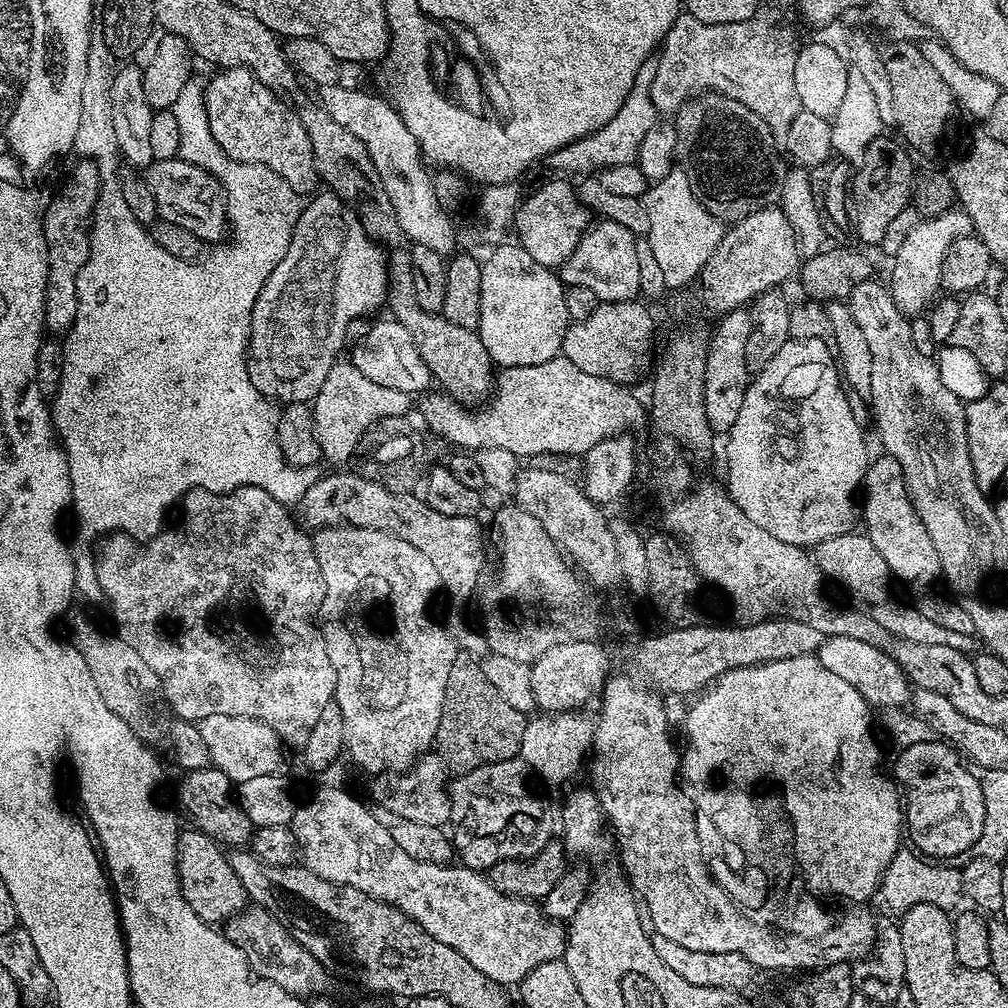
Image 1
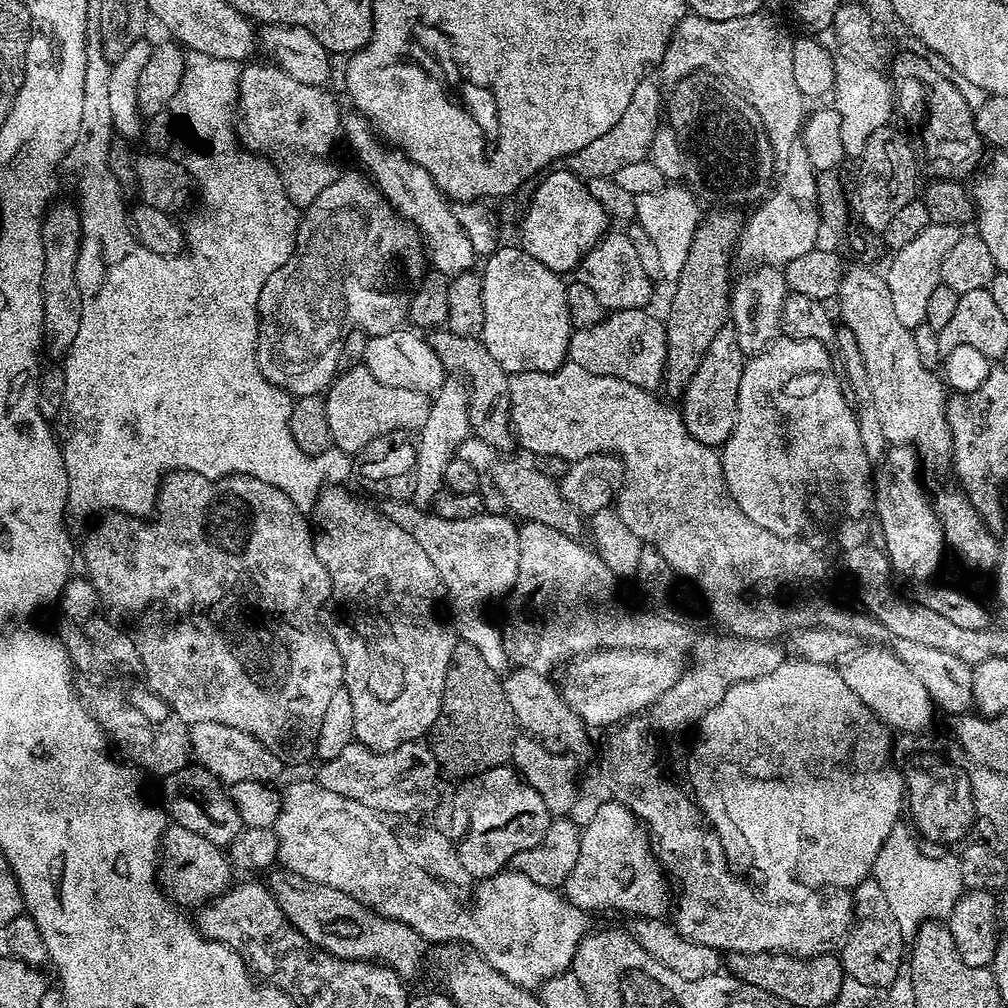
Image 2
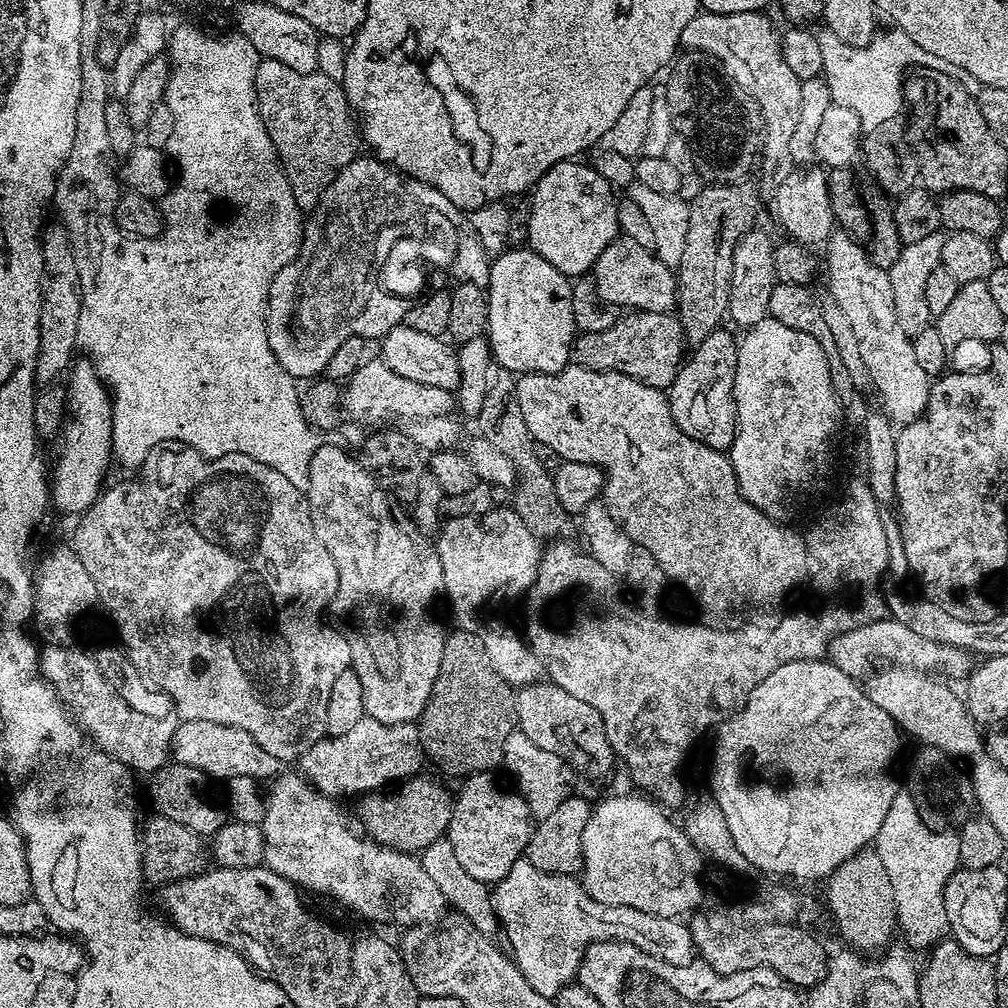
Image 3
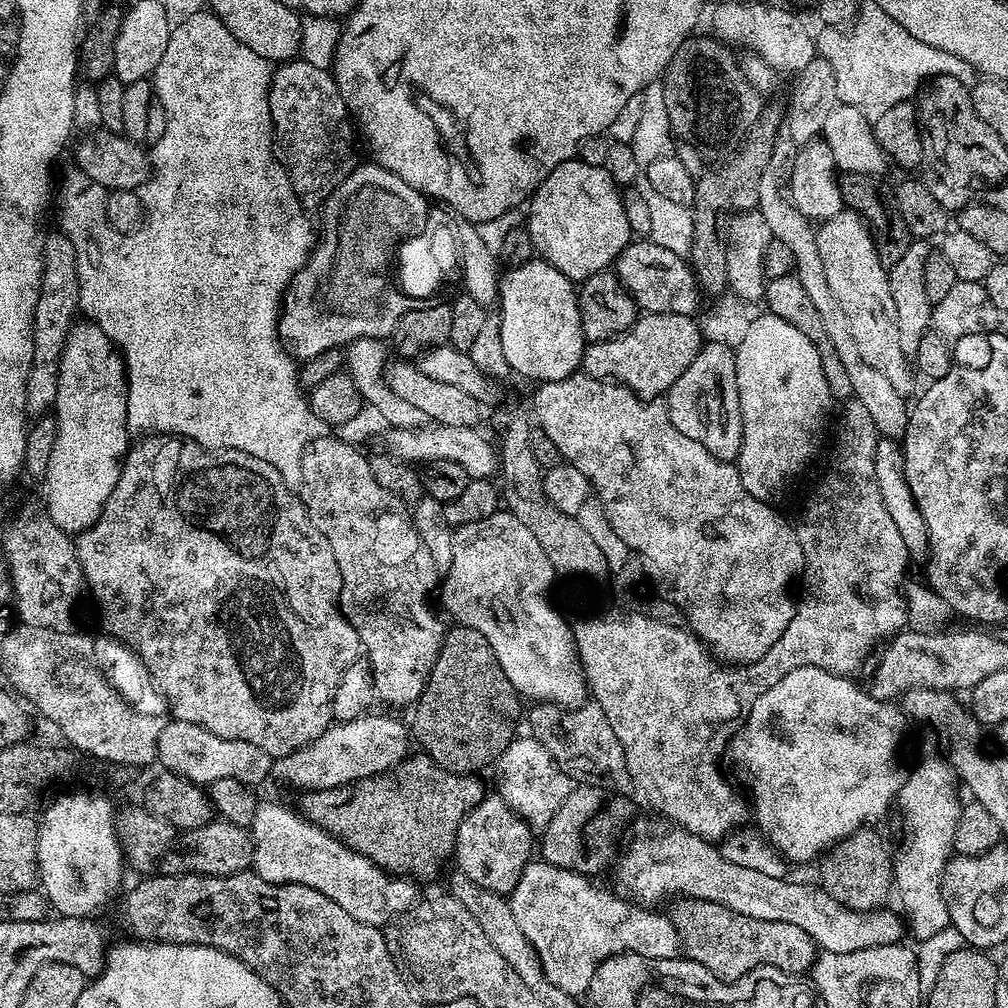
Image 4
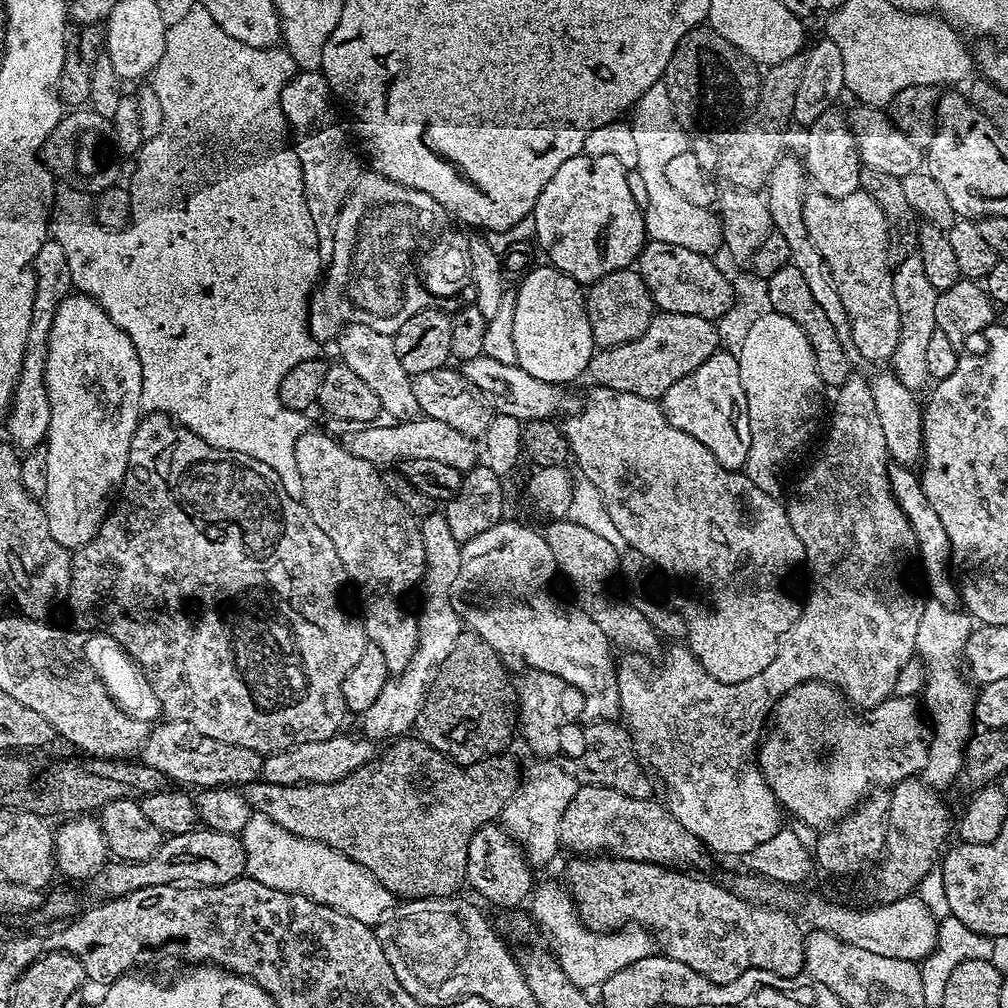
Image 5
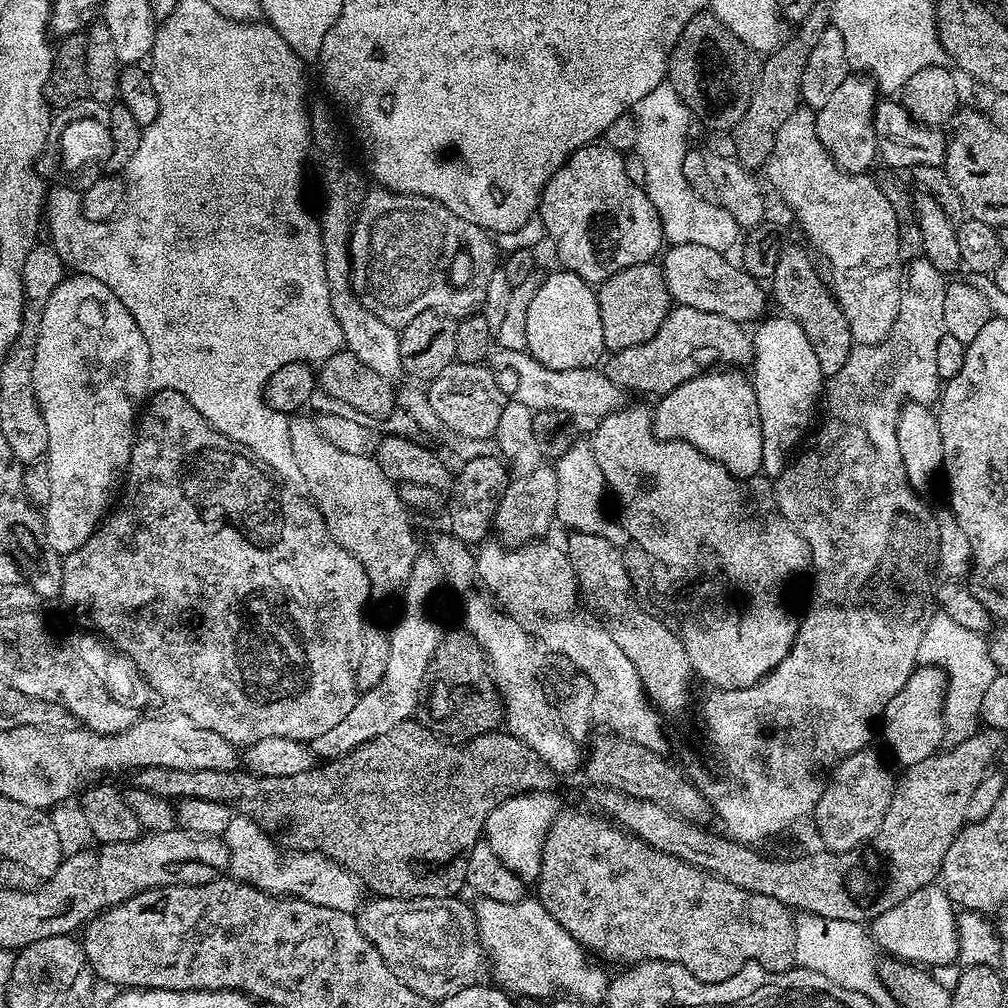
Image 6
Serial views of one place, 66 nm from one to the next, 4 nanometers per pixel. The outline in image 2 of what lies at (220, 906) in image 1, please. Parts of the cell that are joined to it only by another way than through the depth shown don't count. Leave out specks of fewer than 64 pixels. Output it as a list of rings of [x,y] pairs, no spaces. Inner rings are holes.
[[[169,823],[165,828],[156,878],[173,901],[181,905],[190,903],[199,906],[229,887],[232,875],[234,869],[221,845],[202,838],[202,834],[194,834],[194,830],[186,830],[186,826]]]

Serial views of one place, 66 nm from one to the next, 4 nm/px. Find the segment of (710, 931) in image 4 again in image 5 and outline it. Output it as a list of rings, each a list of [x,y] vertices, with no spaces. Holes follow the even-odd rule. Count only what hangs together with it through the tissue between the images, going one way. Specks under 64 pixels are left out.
[[[592,854],[587,858],[572,858],[564,872],[563,883],[586,927],[595,932],[606,932],[613,926],[638,924],[655,936],[663,955],[682,962],[682,966],[690,966],[690,970],[715,984],[734,982],[734,978],[751,968],[761,968],[779,976],[799,976],[804,972],[806,932],[801,921],[783,908],[769,908],[767,904],[744,900],[734,894],[731,887],[724,885],[723,888],[712,880],[687,876],[684,872],[687,871],[652,864],[648,860],[624,860],[620,854]]]

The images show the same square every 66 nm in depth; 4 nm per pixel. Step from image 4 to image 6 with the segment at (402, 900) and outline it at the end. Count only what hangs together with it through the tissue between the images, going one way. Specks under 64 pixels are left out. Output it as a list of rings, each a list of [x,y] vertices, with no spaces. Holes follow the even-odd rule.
[[[233,815],[222,837],[230,853],[228,872],[231,879],[268,892],[272,896],[293,896],[295,900],[314,902],[314,906],[330,906],[355,913],[362,903],[362,885],[352,873],[320,852],[285,850],[249,816]]]

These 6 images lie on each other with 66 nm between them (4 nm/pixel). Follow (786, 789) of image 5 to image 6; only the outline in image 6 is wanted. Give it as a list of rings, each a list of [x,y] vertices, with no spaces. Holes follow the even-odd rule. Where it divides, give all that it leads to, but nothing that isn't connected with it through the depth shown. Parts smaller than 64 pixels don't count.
[[[918,666],[910,674],[908,681],[884,708],[884,740],[892,747],[892,752],[901,760],[901,765],[917,764],[937,755],[944,739],[944,689],[946,677],[944,669],[935,666]]]

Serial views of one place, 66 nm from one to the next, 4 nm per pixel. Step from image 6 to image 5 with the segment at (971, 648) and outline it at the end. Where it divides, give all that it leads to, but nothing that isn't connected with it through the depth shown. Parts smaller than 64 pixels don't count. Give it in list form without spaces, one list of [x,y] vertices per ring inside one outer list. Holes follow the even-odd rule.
[[[931,598],[925,600],[925,604],[923,601],[920,608],[920,623],[923,625],[922,652],[924,648],[922,664],[926,669],[926,687],[923,689],[922,697],[924,696],[923,707],[930,721],[930,743],[922,776],[933,789],[940,790],[940,787],[954,779],[956,774],[958,776],[961,773],[964,748],[968,745],[976,724],[977,689],[965,679],[962,672],[960,677],[960,672],[956,669],[956,660],[958,664],[958,657],[968,641],[968,613],[959,607],[942,606],[942,602]]]

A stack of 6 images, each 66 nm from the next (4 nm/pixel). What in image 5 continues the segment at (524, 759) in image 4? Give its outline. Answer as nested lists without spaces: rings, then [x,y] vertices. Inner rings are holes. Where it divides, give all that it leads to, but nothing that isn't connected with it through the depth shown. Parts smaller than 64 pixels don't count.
[[[532,758],[522,768],[523,780],[509,793],[501,803],[498,813],[501,825],[506,833],[519,845],[525,859],[534,868],[548,863],[560,850],[560,822],[566,806],[579,788],[579,781],[573,779],[562,765],[548,758]]]

